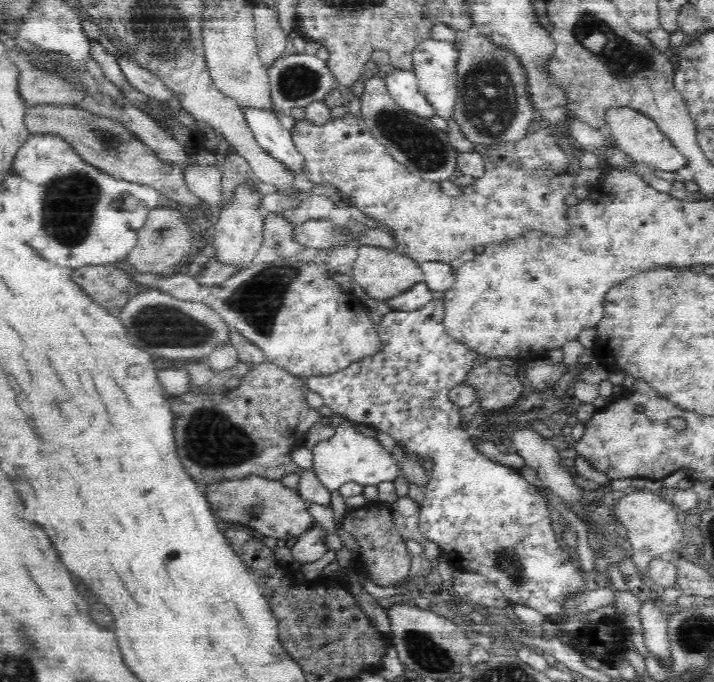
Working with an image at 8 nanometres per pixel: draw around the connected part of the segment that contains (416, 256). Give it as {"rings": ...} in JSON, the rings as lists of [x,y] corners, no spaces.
{"rings":[[[346,115],[337,119],[330,119],[326,121],[322,126],[312,125],[310,121],[297,121],[297,123],[289,130],[292,133],[293,141],[297,146],[300,153],[304,155],[306,164],[305,172],[307,172],[306,178],[310,182],[320,182],[320,180],[325,179],[330,183],[339,186],[342,190],[349,192],[353,196],[353,202],[355,202],[355,207],[363,212],[367,216],[377,219],[382,222],[382,224],[387,224],[392,228],[392,233],[394,238],[399,242],[400,247],[397,248],[399,253],[406,255],[410,260],[412,260],[417,265],[424,260],[440,260],[442,262],[450,263],[455,265],[458,261],[462,260],[466,256],[472,254],[472,250],[476,246],[484,245],[490,240],[504,240],[506,236],[513,236],[516,233],[520,233],[522,229],[527,228],[540,228],[542,232],[564,232],[564,228],[568,228],[568,222],[564,218],[564,210],[566,205],[564,204],[564,197],[571,193],[573,188],[572,184],[575,180],[575,175],[572,174],[577,168],[577,163],[579,162],[580,152],[576,152],[574,157],[568,156],[557,144],[558,139],[548,127],[536,123],[532,123],[531,130],[528,131],[526,138],[519,140],[518,143],[505,144],[504,146],[488,148],[488,153],[485,157],[485,167],[486,172],[481,179],[475,179],[473,185],[475,186],[475,191],[469,195],[464,195],[463,197],[456,198],[451,197],[446,194],[440,186],[439,182],[432,182],[424,180],[423,177],[416,176],[412,174],[407,166],[404,166],[400,161],[396,160],[394,156],[391,156],[390,152],[387,152],[387,148],[383,146],[382,141],[375,139],[373,134],[369,131],[367,124],[363,119],[358,119],[358,117],[352,117]]]}

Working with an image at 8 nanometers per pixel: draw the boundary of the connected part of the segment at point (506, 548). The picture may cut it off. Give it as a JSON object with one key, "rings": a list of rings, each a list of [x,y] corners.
{"rings":[[[432,300],[428,306],[416,311],[393,310],[376,325],[383,343],[383,350],[377,356],[362,359],[336,372],[307,377],[307,388],[319,393],[323,404],[335,414],[387,432],[395,440],[405,442],[410,453],[435,463],[430,475],[430,488],[425,490],[421,504],[419,532],[426,540],[439,544],[445,562],[455,570],[481,574],[516,605],[533,608],[544,614],[547,620],[566,621],[569,617],[567,604],[588,591],[582,569],[572,560],[556,558],[556,550],[562,550],[562,546],[550,526],[546,500],[538,488],[520,475],[519,470],[483,457],[468,438],[450,438],[454,430],[461,428],[461,414],[460,407],[448,399],[448,392],[466,378],[466,372],[476,362],[477,354],[445,331],[444,316],[442,300]]]}

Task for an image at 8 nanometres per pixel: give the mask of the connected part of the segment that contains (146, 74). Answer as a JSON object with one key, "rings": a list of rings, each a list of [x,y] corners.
{"rings":[[[124,57],[120,58],[119,63],[124,74],[126,74],[126,79],[138,90],[164,103],[170,100],[170,98],[174,98],[174,91],[169,86],[166,86],[155,74],[142,68],[138,63]]]}

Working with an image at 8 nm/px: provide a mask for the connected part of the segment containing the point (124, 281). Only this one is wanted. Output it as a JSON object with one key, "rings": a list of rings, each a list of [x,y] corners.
{"rings":[[[84,264],[70,270],[71,280],[87,295],[98,302],[106,304],[104,309],[127,302],[133,295],[139,294],[143,287],[134,281],[128,273],[118,267],[104,264]]]}

